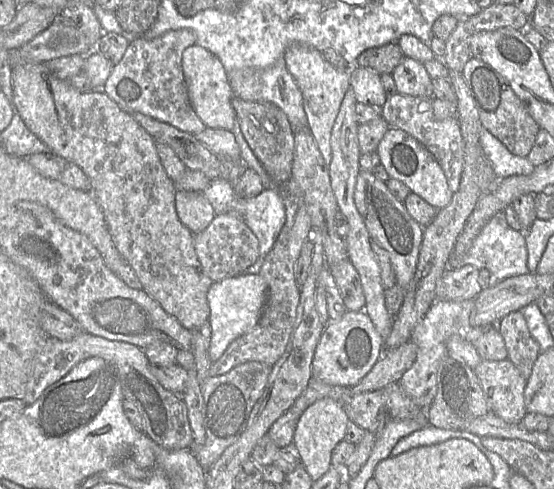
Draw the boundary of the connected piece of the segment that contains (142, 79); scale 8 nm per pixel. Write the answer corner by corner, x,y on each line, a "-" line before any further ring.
190,29
170,30
151,40
143,37
136,38
128,44
121,61
114,66
103,91
128,113
139,112
192,134
202,132
206,125
190,103
182,67
183,51
195,43
196,35

